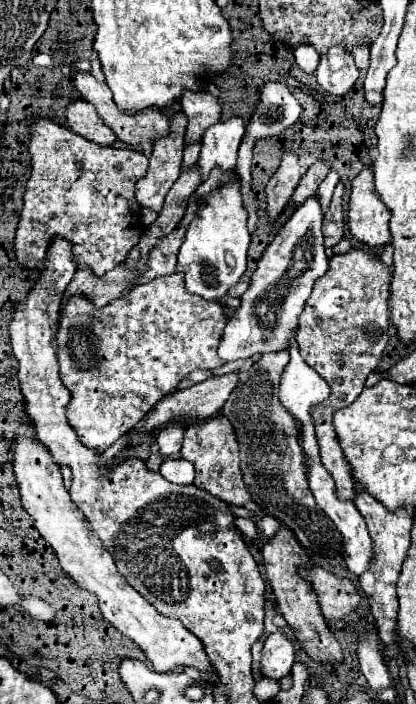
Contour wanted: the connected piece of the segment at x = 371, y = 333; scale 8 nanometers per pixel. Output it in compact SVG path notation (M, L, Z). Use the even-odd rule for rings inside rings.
M352 247L346 253L332 255L328 271L316 279L312 295L298 317L296 341L300 341L300 355L332 387L332 395L312 411L312 417L322 465L334 477L338 497L342 499L354 499L354 481L334 431L332 417L362 393L366 377L378 367L382 351L388 345L390 279L392 267L368 247Z

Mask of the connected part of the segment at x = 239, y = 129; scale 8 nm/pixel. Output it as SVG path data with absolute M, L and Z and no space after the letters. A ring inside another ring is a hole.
M238 115L220 119L206 129L202 137L200 159L198 159L202 179L206 179L210 169L216 165L224 167L226 171L236 167L236 153L244 137L244 131L246 131L246 123Z

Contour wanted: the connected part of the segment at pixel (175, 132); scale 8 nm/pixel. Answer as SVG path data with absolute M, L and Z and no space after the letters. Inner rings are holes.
M176 111L170 117L170 133L154 141L148 171L136 183L136 199L142 207L152 207L160 211L160 205L164 203L168 189L180 175L184 131L186 131L186 115L182 111Z

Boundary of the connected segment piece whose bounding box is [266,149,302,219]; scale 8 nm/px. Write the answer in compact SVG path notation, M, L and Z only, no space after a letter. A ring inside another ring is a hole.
M284 149L280 167L276 169L276 173L272 175L272 179L266 185L266 201L268 201L270 219L282 213L296 185L300 183L300 177L302 173L300 173L300 163L298 163L298 153L292 149Z

